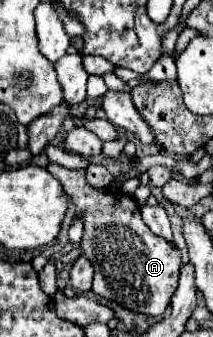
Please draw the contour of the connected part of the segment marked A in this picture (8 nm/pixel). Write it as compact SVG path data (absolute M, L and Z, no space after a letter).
M48 163L46 169L62 183L66 195L72 199L72 203L76 205L76 213L74 219L82 219L84 223L84 237L80 241L80 249L82 249L82 257L90 259L92 267L94 267L94 285L92 291L100 297L118 301L120 305L124 305L130 311L138 311L138 313L146 313L152 317L160 317L164 313L164 309L170 303L170 297L174 295L176 287L178 287L178 275L180 275L180 253L176 247L172 247L166 239L154 235L146 223L140 217L140 207L136 203L136 199L132 199L130 195L122 193L120 189L98 189L92 187L86 181L86 171L84 169L76 169L70 171L62 165L56 163Z

